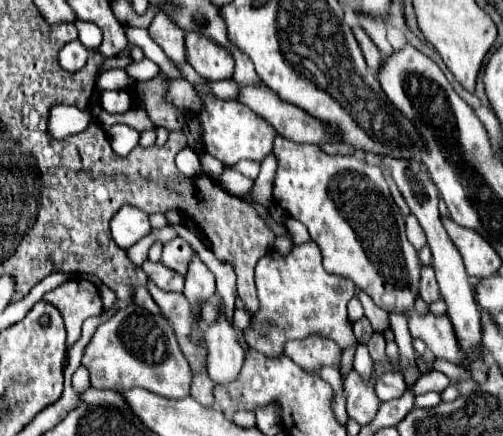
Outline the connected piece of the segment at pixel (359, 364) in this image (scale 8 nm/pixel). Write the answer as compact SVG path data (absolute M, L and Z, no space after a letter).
M359 345L357 347L357 353L355 353L355 361L353 361L353 369L365 379L365 381L369 381L371 379L371 369L373 367L373 361L371 361L371 357L369 357L369 353L367 353L367 345Z

